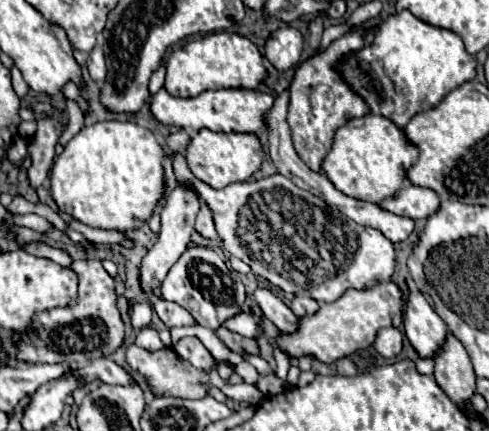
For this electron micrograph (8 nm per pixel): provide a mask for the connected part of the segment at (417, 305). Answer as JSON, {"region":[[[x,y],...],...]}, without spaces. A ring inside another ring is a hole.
{"region":[[[409,282],[403,324],[405,324],[405,334],[411,346],[419,352],[419,356],[433,358],[435,350],[439,350],[439,342],[443,342],[443,338],[447,336],[445,322],[429,306],[425,296],[413,282]]]}

